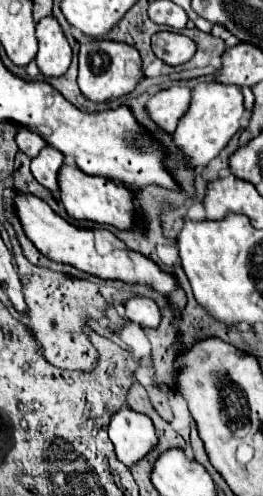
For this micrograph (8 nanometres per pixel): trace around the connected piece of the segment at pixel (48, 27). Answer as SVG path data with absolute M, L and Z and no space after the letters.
M45 16L37 22L37 66L45 76L61 76L67 72L71 64L71 46L65 38L63 28L55 20L55 16Z

